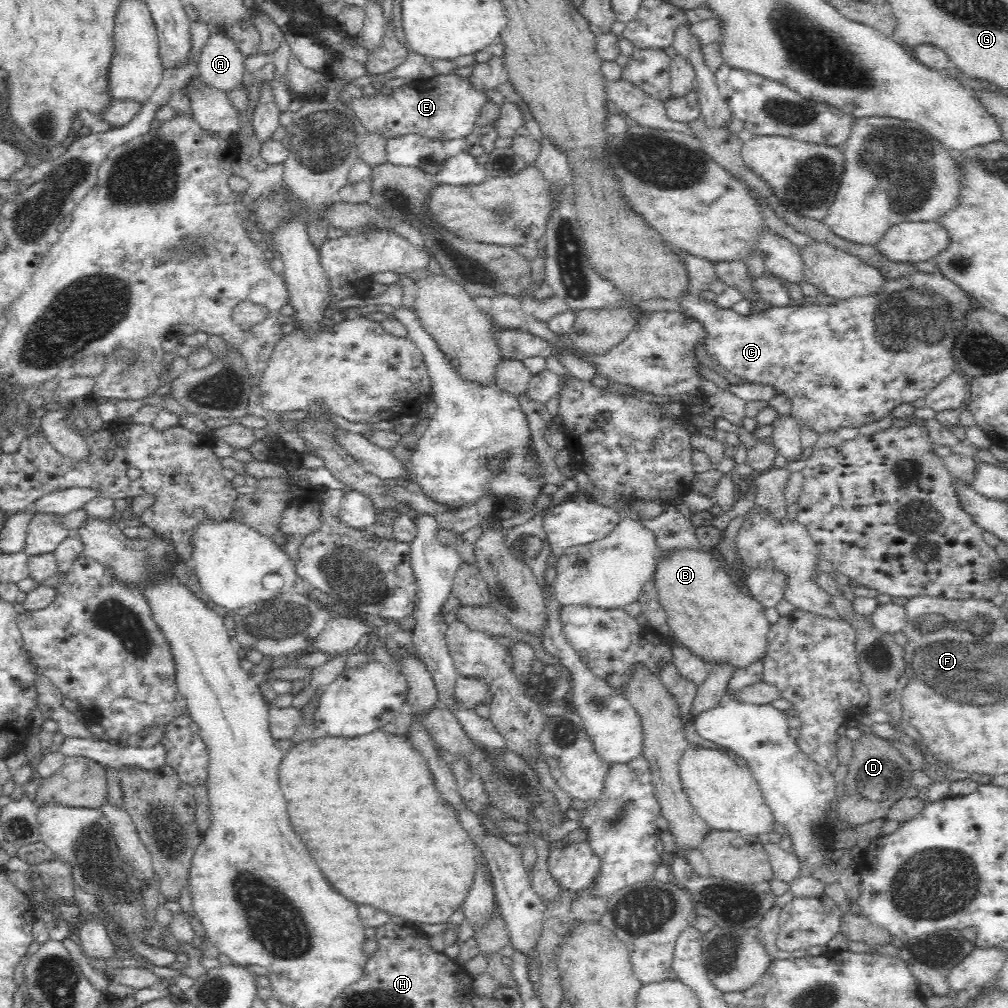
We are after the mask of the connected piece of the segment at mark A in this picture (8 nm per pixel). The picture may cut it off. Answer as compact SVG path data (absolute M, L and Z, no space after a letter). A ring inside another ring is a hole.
M210 32L197 56L196 66L208 88L226 93L243 86L244 59L226 35Z

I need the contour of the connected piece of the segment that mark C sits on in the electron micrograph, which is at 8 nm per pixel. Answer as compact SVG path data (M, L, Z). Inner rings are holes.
M914 271L913 273L899 276L896 278L887 279L886 282L873 293L865 295L850 295L848 298L836 299L834 302L828 302L824 305L822 302L816 302L810 304L809 302L802 301L799 305L786 305L786 306L773 306L768 307L762 312L754 312L752 314L741 315L734 312L731 308L720 308L715 302L704 299L699 290L691 289L691 291L679 298L680 306L684 310L684 314L693 317L704 329L705 335L703 336L704 350L711 356L716 362L718 362L720 368L730 376L738 376L742 382L750 382L750 384L756 384L760 386L770 386L777 394L782 394L786 398L790 398L792 402L792 417L797 420L798 425L802 428L810 428L812 432L819 434L826 434L826 432L832 432L838 430L838 428L857 428L866 424L870 425L872 422L878 422L882 418L886 418L888 415L892 415L892 410L902 406L904 404L912 404L914 400L918 398L926 398L940 382L950 377L950 374L956 372L956 359L952 355L952 348L958 340L958 336L962 334L964 326L966 326L966 318L968 314L979 308L980 304L972 296L964 292L956 283L948 280L945 276L942 276L940 271L932 272L928 274L922 271Z

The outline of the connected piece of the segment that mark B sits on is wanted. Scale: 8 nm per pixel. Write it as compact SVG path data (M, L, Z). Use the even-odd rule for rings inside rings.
M676 547L676 550L657 550L653 585L656 587L659 603L667 616L669 632L679 640L688 652L701 657L706 663L730 661L736 668L746 668L762 660L768 650L768 632L771 623L764 615L764 605L750 595L741 584L735 582L716 555L696 547Z

